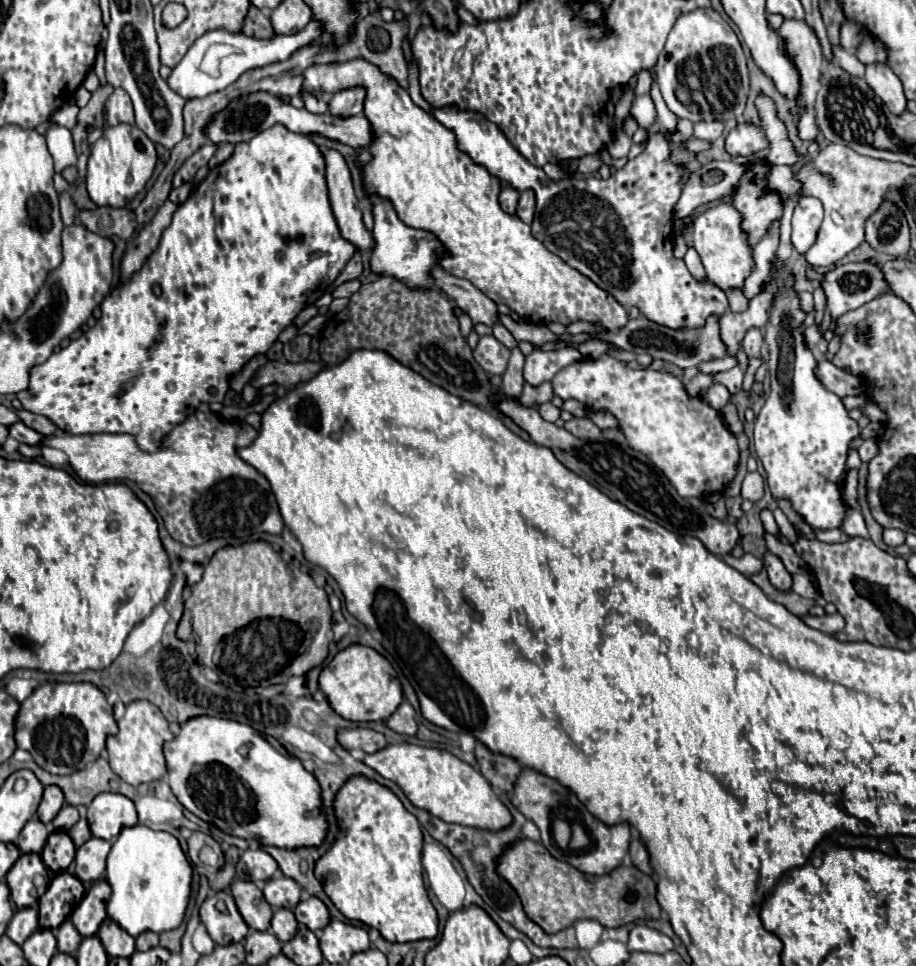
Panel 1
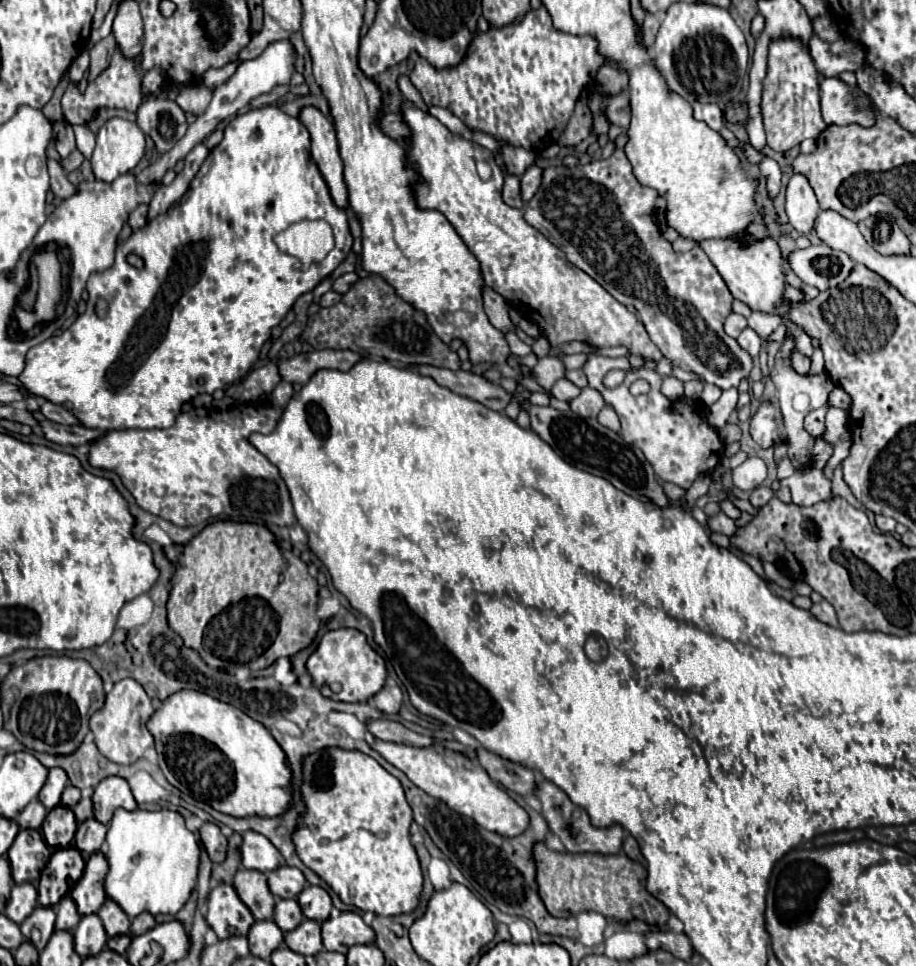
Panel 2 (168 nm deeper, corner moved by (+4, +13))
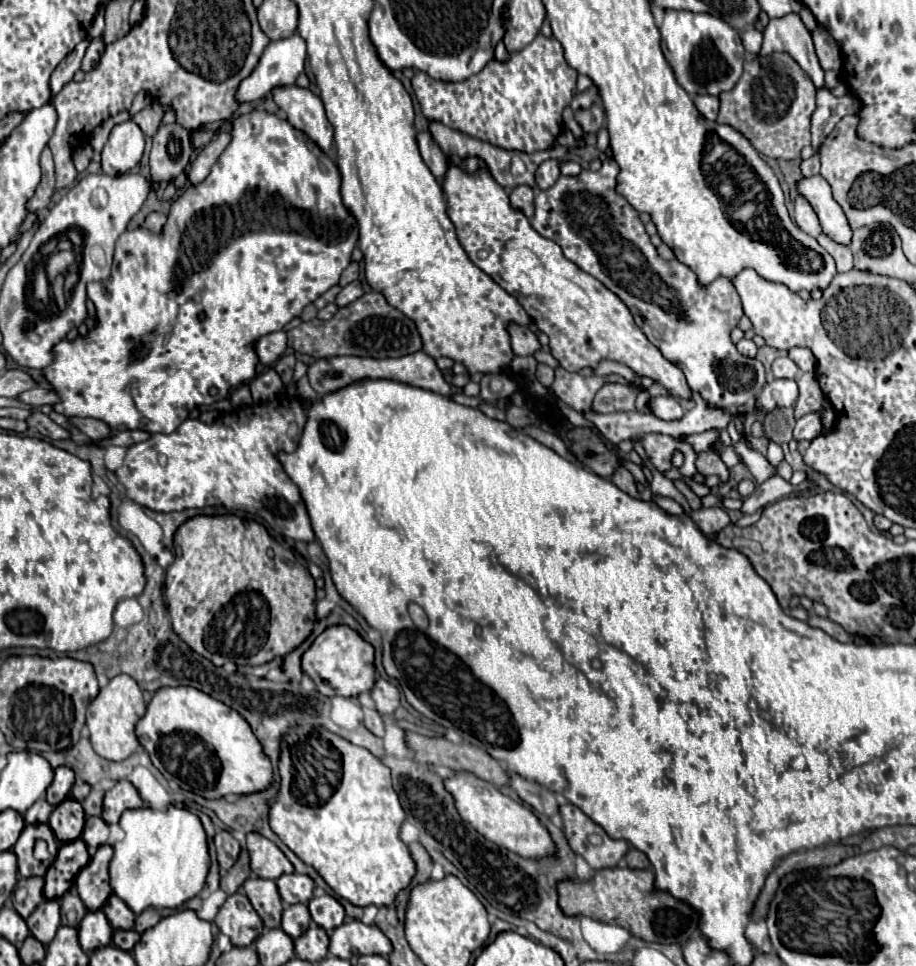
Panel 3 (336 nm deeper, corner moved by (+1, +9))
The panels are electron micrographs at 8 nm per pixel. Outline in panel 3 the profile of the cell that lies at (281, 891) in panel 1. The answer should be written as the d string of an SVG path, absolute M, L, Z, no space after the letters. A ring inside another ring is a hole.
M281 875L275 883L285 903L307 903L313 897L313 881L309 875Z

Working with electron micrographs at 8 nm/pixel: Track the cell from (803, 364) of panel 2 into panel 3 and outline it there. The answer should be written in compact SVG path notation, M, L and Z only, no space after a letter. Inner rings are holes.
M779 357L773 361L773 377L775 379L795 379L799 367L789 357Z

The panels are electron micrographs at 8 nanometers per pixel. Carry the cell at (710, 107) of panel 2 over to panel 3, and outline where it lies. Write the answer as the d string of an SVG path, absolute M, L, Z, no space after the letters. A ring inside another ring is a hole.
M695 95L693 97L693 103L697 107L697 111L709 119L709 121L715 121L719 113L719 98L711 97L711 95Z

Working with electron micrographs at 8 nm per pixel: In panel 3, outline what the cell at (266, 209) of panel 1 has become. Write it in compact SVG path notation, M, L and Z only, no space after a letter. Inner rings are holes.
M251 111L247 115L241 115L230 127L231 143L227 149L219 155L217 163L211 167L211 173L207 179L193 189L185 189L181 197L171 205L167 223L161 233L151 233L143 227L125 231L117 239L115 249L115 261L111 269L111 279L103 283L87 283L87 295L95 303L95 315L97 323L93 329L87 331L87 335L77 335L73 341L61 339L53 347L53 363L43 369L45 379L53 387L53 391L59 395L59 403L53 405L53 409L65 417L93 417L107 423L113 431L127 431L127 429L141 429L147 433L169 433L179 427L189 415L189 411L197 405L211 405L219 399L223 399L229 389L235 385L243 385L255 377L255 367L259 363L255 341L259 341L263 335L271 331L281 331L291 319L299 317L303 307L313 303L319 295L323 295L327 289L337 285L339 275L351 261L351 251L357 245L357 229L355 219L349 215L341 201L341 175L335 163L327 153L323 153L309 137L305 141L305 133L297 131L293 125L289 125L287 119L281 119L267 111ZM341 229L341 233L339 233ZM185 235L191 237L191 243L185 243ZM199 315L205 315L201 321ZM147 335L151 335L151 341L143 341ZM211 389L217 393L211 395Z

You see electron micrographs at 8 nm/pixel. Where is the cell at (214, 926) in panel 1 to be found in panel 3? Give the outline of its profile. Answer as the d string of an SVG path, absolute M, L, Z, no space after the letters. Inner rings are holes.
M233 893L225 899L215 917L215 925L235 947L251 945L263 931L263 921L243 893Z

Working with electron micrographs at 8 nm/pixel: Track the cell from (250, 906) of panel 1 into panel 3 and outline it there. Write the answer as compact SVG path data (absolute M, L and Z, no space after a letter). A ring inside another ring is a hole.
M251 875L243 883L243 889L245 889L245 895L249 897L253 909L257 911L257 915L263 919L263 925L267 929L279 927L283 905L281 905L281 897L279 897L275 881Z

